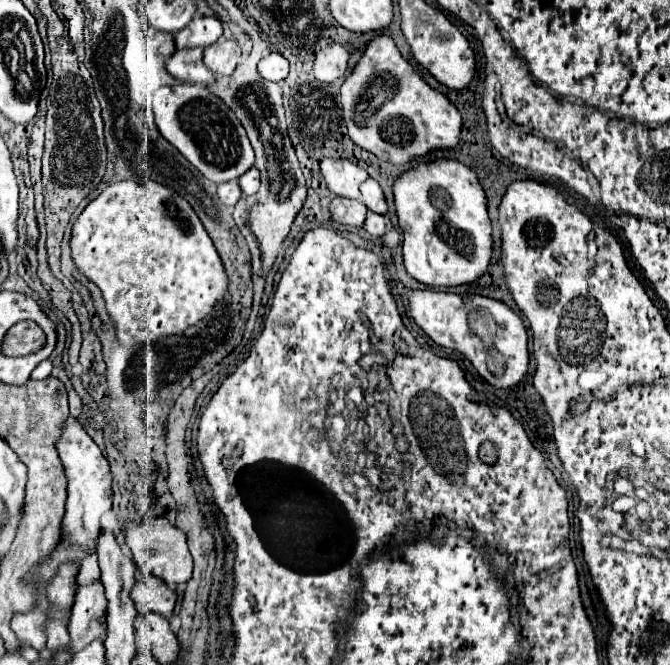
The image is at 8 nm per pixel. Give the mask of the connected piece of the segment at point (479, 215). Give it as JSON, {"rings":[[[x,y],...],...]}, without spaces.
{"rings":[[[437,159],[429,165],[419,165],[417,169],[403,173],[393,185],[393,193],[399,227],[403,231],[403,261],[413,279],[427,287],[457,287],[471,285],[485,275],[491,263],[493,237],[487,215],[487,197],[475,171],[453,159]]]}

